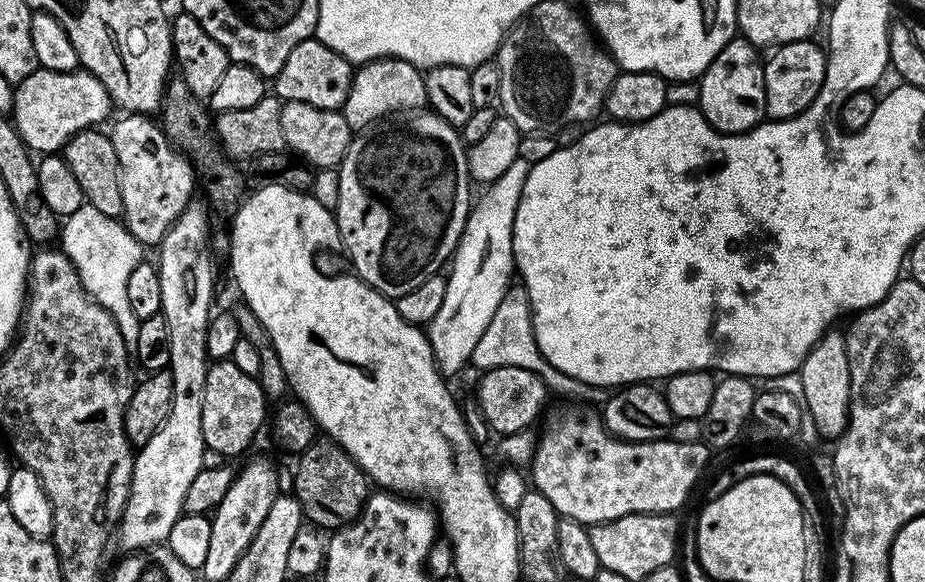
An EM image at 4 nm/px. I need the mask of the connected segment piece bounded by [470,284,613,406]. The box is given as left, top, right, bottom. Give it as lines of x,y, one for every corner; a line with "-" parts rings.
513,284
508,288
507,294
502,298
501,305
498,306
497,313
491,318
485,333
481,338
478,338
470,362
474,368
476,366
482,372
497,369
498,366
517,366
524,370
530,370
531,373
538,374
544,380
549,393
584,402
586,404
583,405
586,406
603,406
610,400
613,393
612,388
598,387
582,382
581,379
573,378
570,374
563,373
562,370
558,370
556,366
551,366
550,362
547,362
545,356
538,350
532,324
529,294
522,284

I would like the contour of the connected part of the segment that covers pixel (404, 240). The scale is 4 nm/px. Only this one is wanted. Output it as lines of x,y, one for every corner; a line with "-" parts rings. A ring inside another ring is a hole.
417,110
403,114
393,114
365,129
362,134
353,135
350,146
344,155
344,161
340,163
340,181
338,182
338,206
334,210
336,225
340,231
340,244
348,251
348,256
352,259
351,271
359,276
364,283
369,284
374,290
378,290
383,296
395,298
406,294
409,290
414,290
414,286
419,286
426,282
426,278
437,275
440,268
451,261
456,247
460,245
460,236
464,233
464,227
468,221
470,211
470,199
468,200
468,184
470,177
468,174
468,153
466,145
460,139
458,129
431,110

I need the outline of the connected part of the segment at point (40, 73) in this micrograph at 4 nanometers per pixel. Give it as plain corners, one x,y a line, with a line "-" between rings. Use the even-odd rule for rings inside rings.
37,67
34,74
15,85
10,119
33,153
56,154
74,134
103,125
108,111
113,108
106,86
102,86
94,74
83,70
55,72

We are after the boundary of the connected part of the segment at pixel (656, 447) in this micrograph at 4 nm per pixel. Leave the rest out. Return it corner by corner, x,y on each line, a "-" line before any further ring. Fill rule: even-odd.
582,410
586,412
568,412
565,416
560,416
544,433
540,432
536,441
536,452
530,463
530,484
535,491
546,494
546,499
549,500
550,506
554,506
554,510
559,516
565,516
571,520
577,520
589,526
594,524
605,524
608,520
617,520
623,516
633,516
634,514
672,514
680,508
688,500
688,495
692,492
692,487
696,484
696,479
700,476
700,471
708,464
708,455
710,449
707,444
697,442
694,444
680,444
678,441
671,438
663,440
619,440
618,437
609,433
604,427
604,421
599,415
596,416
595,411

